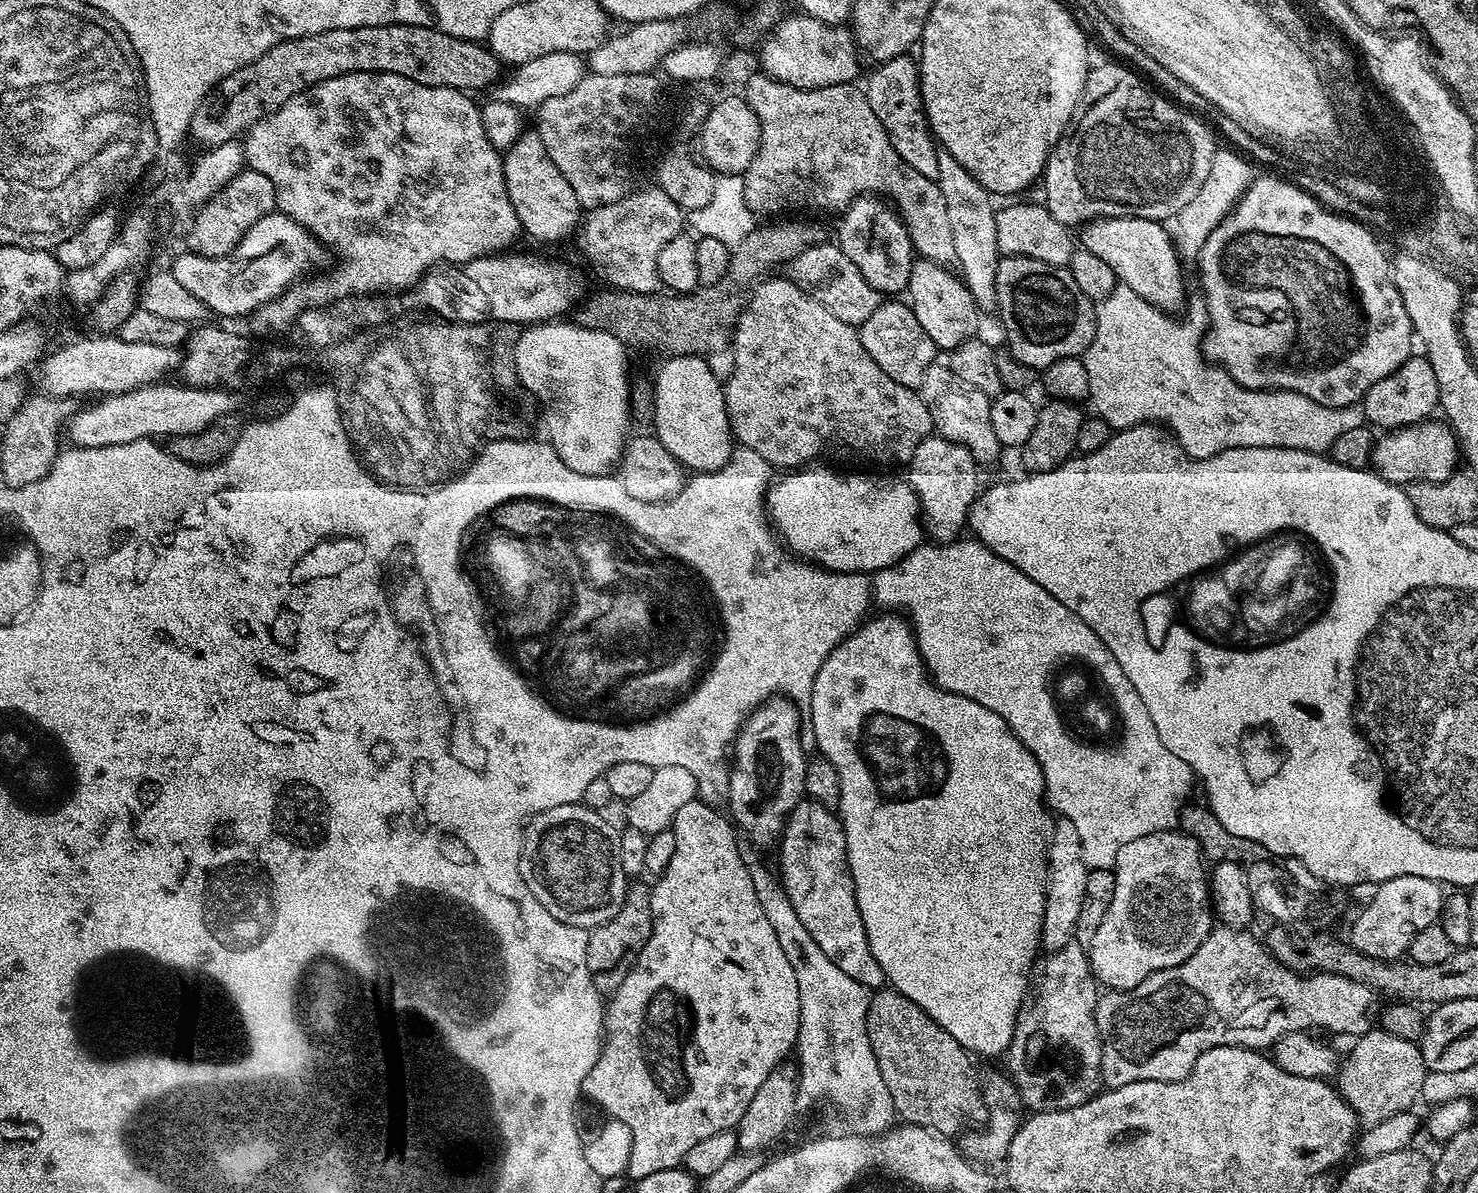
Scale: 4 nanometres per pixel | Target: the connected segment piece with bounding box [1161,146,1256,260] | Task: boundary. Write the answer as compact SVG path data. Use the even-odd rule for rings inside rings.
M1219 147L1210 164L1210 172L1202 190L1194 196L1177 214L1161 221L1166 234L1172 238L1181 259L1197 259L1206 240L1214 232L1222 221L1233 211L1237 202L1244 196L1245 191L1256 178L1255 167L1241 154L1229 147Z

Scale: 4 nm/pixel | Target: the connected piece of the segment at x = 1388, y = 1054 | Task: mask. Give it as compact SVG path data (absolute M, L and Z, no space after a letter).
M1376 1026L1355 1037L1353 1044L1356 1045L1349 1050L1348 1057L1343 1057L1334 1084L1340 1097L1356 1111L1361 1125L1371 1126L1386 1118L1394 1118L1394 1114L1409 1111L1412 1103L1421 1099L1426 1069L1419 1043L1396 1038Z

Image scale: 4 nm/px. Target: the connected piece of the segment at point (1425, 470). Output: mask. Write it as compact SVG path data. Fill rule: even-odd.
M1429 418L1420 424L1385 431L1375 441L1372 449L1371 467L1376 475L1392 484L1407 486L1416 480L1445 480L1457 471L1462 453L1455 432L1447 423ZM1440 423L1440 424L1439 424Z

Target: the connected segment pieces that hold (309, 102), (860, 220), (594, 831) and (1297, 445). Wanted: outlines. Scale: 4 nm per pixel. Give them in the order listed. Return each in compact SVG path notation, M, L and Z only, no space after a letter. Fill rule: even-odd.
M351 72L350 74L342 74L330 78L326 82L318 82L314 86L310 86L305 92L299 92L294 98L290 98L278 110L274 110L274 114L270 114L266 118L262 118L249 128L246 135L243 137L242 143L244 146L244 162L247 167L258 170L258 174L266 174L266 178L270 178L270 182L274 182L274 190L276 191L276 211L281 212L284 216L289 216L294 222L298 222L298 226L302 226L311 236L316 237L321 245L329 253L336 255L340 261L329 270L325 276L316 276L320 274L312 274L307 278L297 279L294 283L286 288L281 296L274 298L270 302L259 305L256 311L251 313L250 321L252 320L252 328L256 332L284 332L287 328L291 329L295 325L296 317L308 308L327 308L340 300L349 298L361 298L373 294L389 294L388 292L400 292L411 289L416 283L424 277L424 273L429 268L435 268L437 264L465 264L471 260L477 260L479 256L499 253L501 250L506 250L516 238L516 235L521 235L522 229L518 222L518 214L514 214L514 202L510 202L510 194L506 194L506 178L504 177L504 161L501 153L494 146L490 146L490 140L486 138L486 132L482 126L482 118L480 117L480 104L477 103L471 95L459 92L457 88L443 88L442 86L422 86L422 82L414 82L410 78L402 78L402 74L386 74L385 72Z
M869 194L858 197L850 207L844 209L839 220L839 246L850 261L854 262L869 286L881 294L903 293L910 282L914 253L910 234L895 208L883 199Z
M582 802L554 806L554 810L542 810L532 817L524 828L520 869L526 886L530 886L530 894L534 894L558 922L566 922L575 928L591 930L610 922L610 918L622 910L624 895L628 893L630 880L622 870L620 832L604 815L603 811L587 808Z
M1117 283L1114 294L1110 298L1099 301L1096 310L1096 329L1094 330L1094 342L1084 351L1083 361L1086 366L1086 372L1089 375L1089 390L1087 399L1092 400L1095 415L1101 416L1114 430L1122 428L1132 428L1136 424L1154 424L1162 422L1163 427L1174 437L1180 449L1194 460L1208 460L1211 456L1222 454L1226 450L1235 448L1293 448L1303 452L1327 453L1342 434L1350 434L1350 430L1358 430L1365 427L1364 405L1363 403L1351 404L1342 408L1334 406L1322 406L1322 402L1314 402L1314 398L1306 398L1306 394L1294 394L1293 392L1281 392L1279 390L1261 390L1259 388L1243 388L1231 374L1223 368L1209 362L1203 351L1202 341L1204 334L1208 330L1208 307L1204 301L1203 295L1189 295L1186 300L1186 313L1188 320L1180 321L1175 315L1163 312L1160 308L1155 308L1150 302L1138 298L1130 286Z

